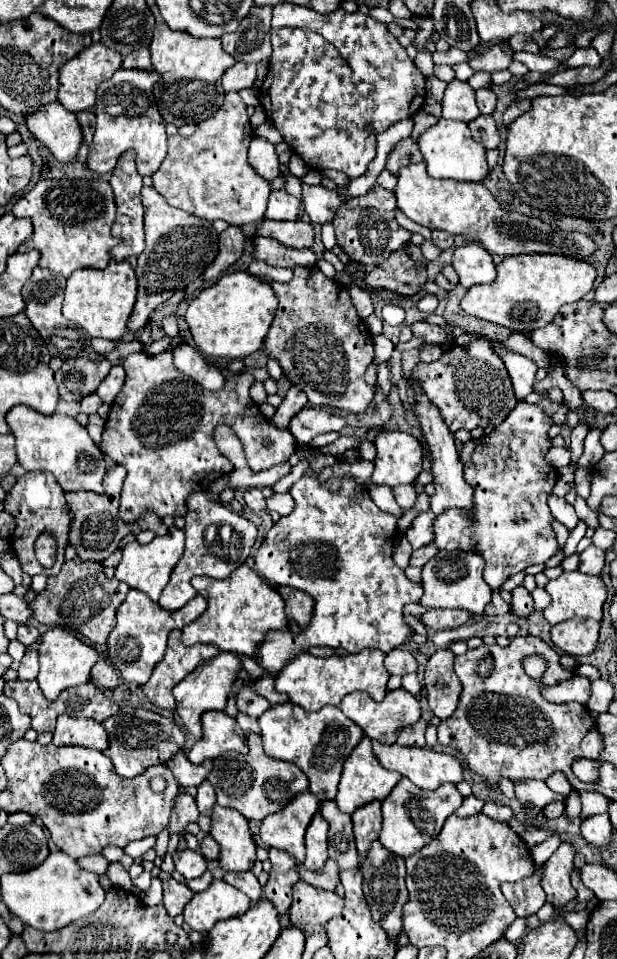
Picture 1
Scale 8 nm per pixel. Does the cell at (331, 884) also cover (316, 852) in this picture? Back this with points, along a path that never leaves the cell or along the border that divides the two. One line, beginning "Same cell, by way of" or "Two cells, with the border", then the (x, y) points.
Two cells, with the border (302, 864), (305, 868), (307, 868), (307, 870), (319, 871), (321, 868), (323, 868), (323, 866), (325, 866), (327, 860), (330, 859)

